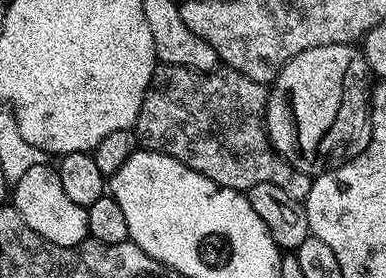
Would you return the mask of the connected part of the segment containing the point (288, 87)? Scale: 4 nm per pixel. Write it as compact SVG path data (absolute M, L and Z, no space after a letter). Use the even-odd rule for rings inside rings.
M326 44L322 48L306 48L306 52L298 52L298 56L291 58L280 69L268 90L264 126L273 150L294 169L312 174L316 170L316 153L319 152L320 145L323 142L343 140L344 133L352 122L352 113L360 106L360 93L364 90L364 81L367 78L370 78L368 61L355 45Z

